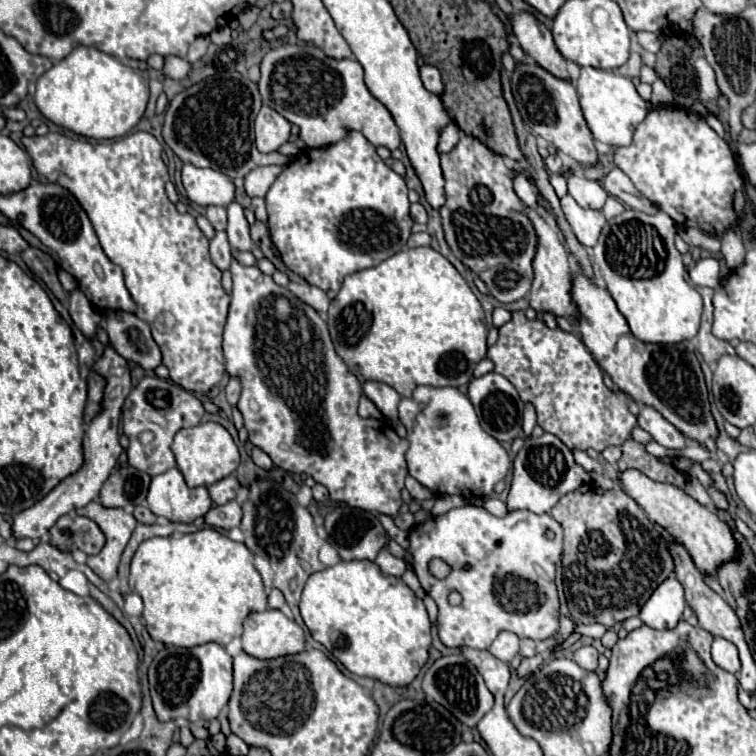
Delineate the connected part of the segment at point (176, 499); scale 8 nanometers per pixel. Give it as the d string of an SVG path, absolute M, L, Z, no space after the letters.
M174 467L152 477L148 489L148 509L174 523L192 523L212 507L206 487L188 489L182 473Z

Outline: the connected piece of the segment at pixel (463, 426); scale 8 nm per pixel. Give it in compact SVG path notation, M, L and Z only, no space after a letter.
M416 387L416 395L400 401L400 423L408 431L408 473L436 495L462 495L466 499L490 497L494 485L506 477L510 457L506 449L488 435L468 395L456 387Z

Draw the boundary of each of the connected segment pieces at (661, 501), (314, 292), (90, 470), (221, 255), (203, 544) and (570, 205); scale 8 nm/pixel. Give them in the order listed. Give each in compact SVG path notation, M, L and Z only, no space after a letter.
M636 469L620 471L618 479L620 479L620 487L624 489L624 493L630 495L646 511L646 515L652 521L664 527L676 541L680 541L688 549L694 565L702 573L714 575L720 563L736 557L736 541L732 539L732 531L728 531L728 525L720 521L716 513L712 513L710 509L700 507L700 503L696 503L690 495L684 495L682 489L668 485L668 483L654 481Z
M290 281L288 283L288 289L298 297L302 299L304 303L308 303L310 307L314 307L318 313L326 313L328 311L328 305L330 305L330 299L326 297L326 293L314 285L308 285L308 283L300 283L300 281Z
M106 347L106 355L102 359L98 359L94 363L94 371L100 371L100 375L106 377L108 385L106 385L106 393L104 393L104 409L102 413L88 425L88 431L84 435L84 465L74 473L68 475L66 479L62 479L44 499L40 499L38 503L34 503L30 509L20 511L18 515L14 515L14 523L12 523L12 531L14 537L44 537L50 527L58 521L58 517L80 509L84 505L88 505L90 501L96 499L102 483L108 479L112 467L116 465L120 453L122 453L122 445L118 441L118 421L120 421L120 407L126 399L126 395L132 389L130 383L130 371L126 367L126 371L122 375L116 375L114 371L114 363L116 363L116 353L112 347Z
M218 231L216 237L210 241L210 257L212 257L212 263L220 271L226 271L230 267L232 251L230 251L230 243L228 243L228 237L226 237L226 231Z
M206 527L206 529L200 529L192 535L170 535L170 537L152 537L144 543L140 543L138 551L134 553L132 557L132 565L130 565L130 583L134 587L134 591L142 597L144 601L144 621L146 621L146 629L150 633L150 637L154 641L160 641L164 645L176 645L176 647L196 647L196 645L202 645L202 643L220 643L220 645L228 645L234 637L240 637L242 635L242 621L246 619L246 615L250 611L264 611L268 607L266 603L266 593L264 593L264 583L262 583L262 577L260 573L256 571L254 567L254 557L252 553L248 551L248 547L244 543L234 543L230 541L226 535L218 533L216 529L212 527Z
M564 195L560 199L560 207L564 211L564 217L570 225L570 229L574 231L576 239L584 245L584 247L594 247L598 241L598 235L606 223L602 211L592 211L592 209L582 209L572 195Z

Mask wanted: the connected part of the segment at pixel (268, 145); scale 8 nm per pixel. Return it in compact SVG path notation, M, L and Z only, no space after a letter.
M262 105L256 121L254 121L254 133L256 133L256 147L260 153L272 153L290 137L290 123L276 115L268 105Z

